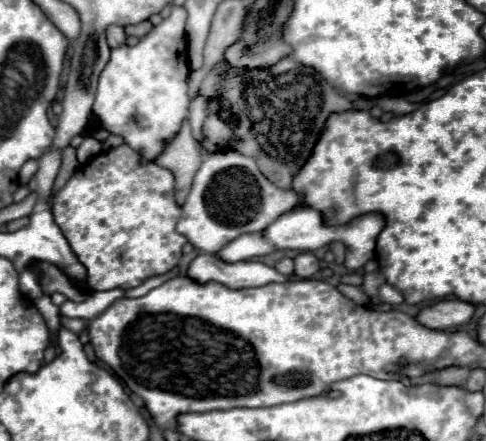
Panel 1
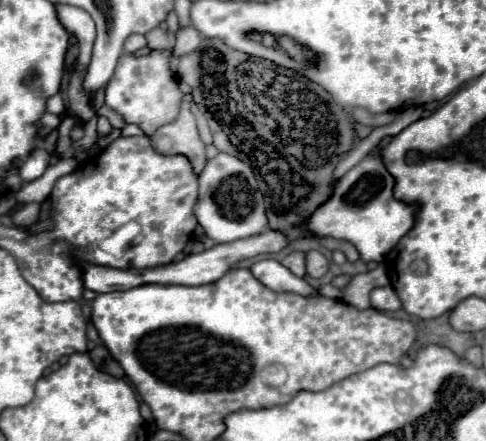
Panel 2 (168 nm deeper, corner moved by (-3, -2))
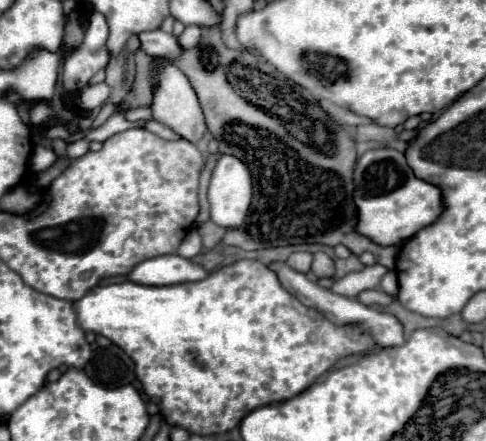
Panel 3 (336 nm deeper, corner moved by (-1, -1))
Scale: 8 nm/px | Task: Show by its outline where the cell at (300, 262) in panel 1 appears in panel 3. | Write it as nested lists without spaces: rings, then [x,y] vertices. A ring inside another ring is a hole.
[[[314,253],[312,261],[312,273],[322,279],[322,277],[332,277],[334,275],[334,261],[326,253]]]

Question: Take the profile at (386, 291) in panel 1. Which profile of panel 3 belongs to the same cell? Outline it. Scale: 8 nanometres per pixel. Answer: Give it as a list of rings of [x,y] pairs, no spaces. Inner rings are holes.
[[[370,289],[370,291],[362,291],[362,295],[358,295],[356,299],[364,305],[382,305],[384,307],[384,305],[392,303],[396,297],[384,293],[382,289]]]

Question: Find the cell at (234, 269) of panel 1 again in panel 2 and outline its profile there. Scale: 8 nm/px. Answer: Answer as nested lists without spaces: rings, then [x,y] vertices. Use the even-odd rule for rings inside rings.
[[[260,260],[252,268],[254,276],[274,292],[296,292],[300,296],[318,296],[318,290],[312,288],[304,278],[294,276],[278,260]]]

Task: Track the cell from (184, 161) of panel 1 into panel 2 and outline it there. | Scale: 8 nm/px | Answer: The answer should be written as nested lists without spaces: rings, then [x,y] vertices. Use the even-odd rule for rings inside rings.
[[[184,94],[180,112],[172,124],[160,126],[152,136],[152,146],[160,154],[184,154],[190,158],[194,172],[200,174],[206,164],[206,146],[198,136],[196,118],[190,110],[192,96]]]

